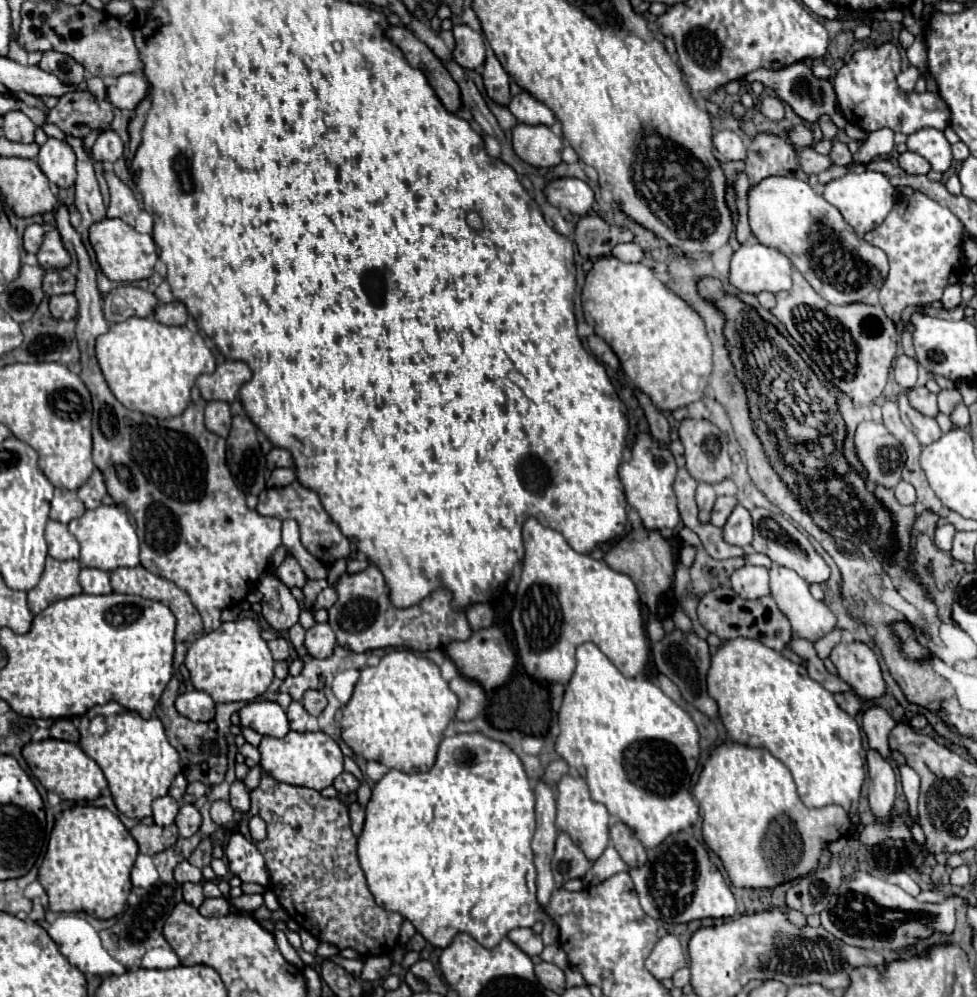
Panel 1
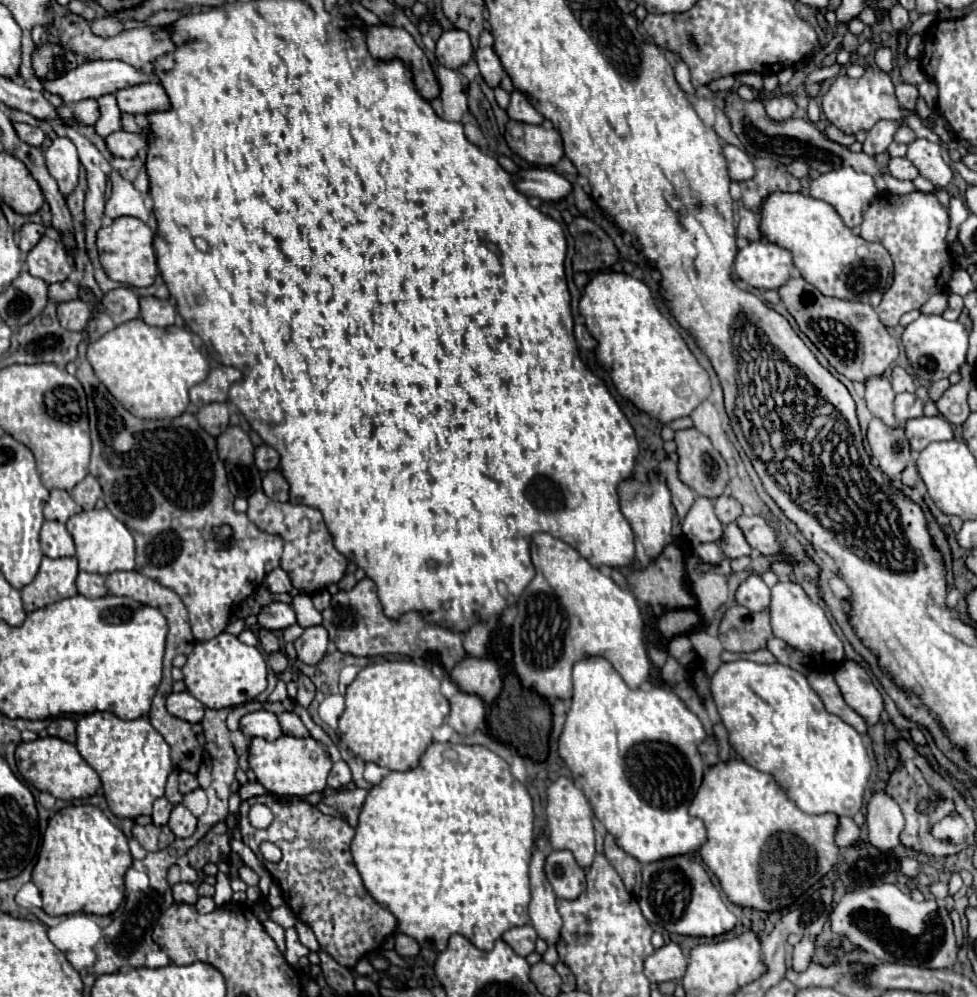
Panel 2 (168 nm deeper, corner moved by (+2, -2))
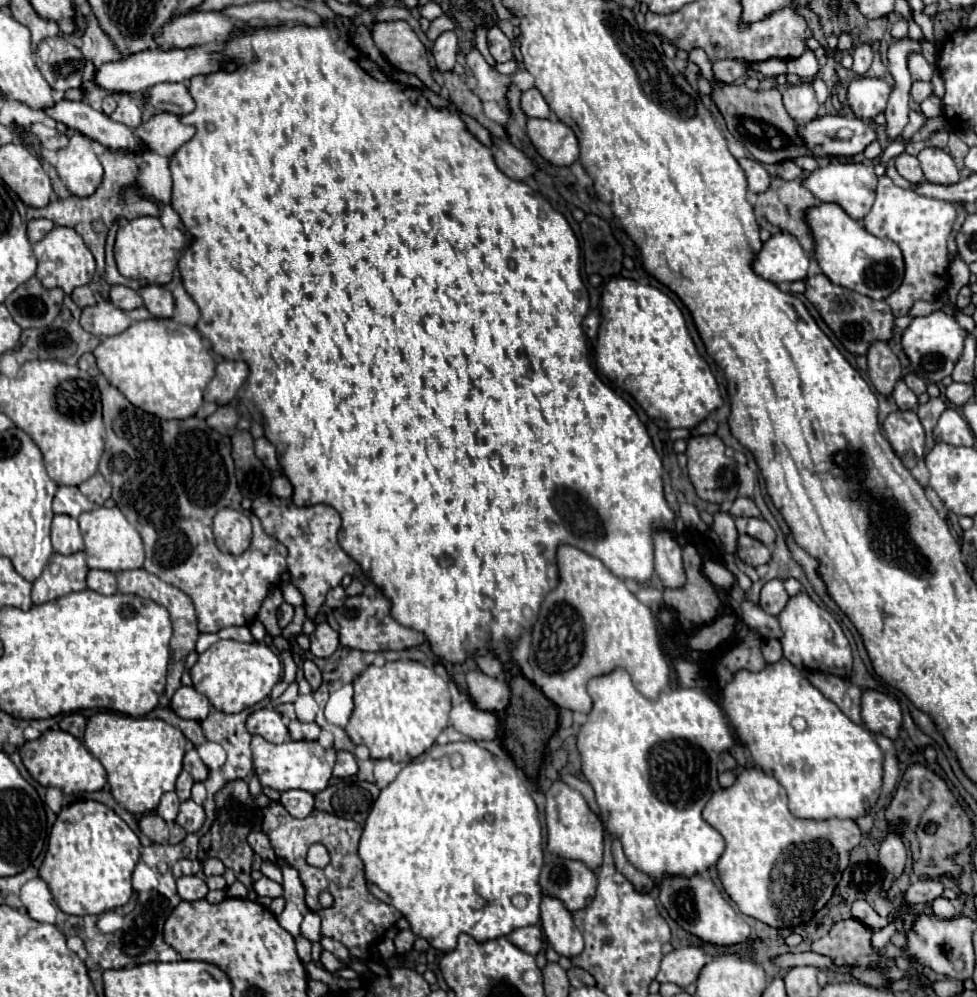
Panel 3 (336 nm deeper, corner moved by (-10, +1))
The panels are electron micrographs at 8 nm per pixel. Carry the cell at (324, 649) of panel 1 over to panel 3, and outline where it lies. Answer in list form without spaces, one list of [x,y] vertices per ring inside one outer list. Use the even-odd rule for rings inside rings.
[[[324,621],[316,625],[316,631],[310,635],[310,651],[316,657],[330,657],[338,649],[338,633]]]

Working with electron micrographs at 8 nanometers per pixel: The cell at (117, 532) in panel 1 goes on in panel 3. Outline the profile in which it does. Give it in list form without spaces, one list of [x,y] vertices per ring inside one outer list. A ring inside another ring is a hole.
[[[96,507],[92,511],[86,511],[78,517],[80,531],[84,535],[84,553],[90,569],[104,569],[104,571],[126,571],[126,569],[140,569],[144,563],[144,545],[140,539],[140,533],[134,525],[128,523],[128,519],[122,515],[118,507]]]

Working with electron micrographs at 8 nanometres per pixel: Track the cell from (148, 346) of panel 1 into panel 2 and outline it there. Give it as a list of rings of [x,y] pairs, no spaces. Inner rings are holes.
[[[142,318],[124,322],[92,342],[86,360],[108,392],[128,412],[146,420],[180,416],[188,406],[188,390],[202,382],[210,370],[206,356],[194,346],[186,328],[156,328],[144,324]]]

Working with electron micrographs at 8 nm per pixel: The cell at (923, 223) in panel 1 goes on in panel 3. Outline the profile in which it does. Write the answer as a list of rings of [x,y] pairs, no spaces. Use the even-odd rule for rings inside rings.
[[[888,175],[878,179],[876,187],[876,201],[872,211],[864,217],[864,227],[876,237],[892,239],[904,255],[906,261],[906,275],[902,285],[886,299],[892,309],[894,317],[904,317],[912,309],[912,305],[920,299],[934,301],[950,285],[948,275],[948,235],[956,221],[956,209],[952,203],[942,199],[932,199],[918,195],[916,191],[900,189],[892,183]]]

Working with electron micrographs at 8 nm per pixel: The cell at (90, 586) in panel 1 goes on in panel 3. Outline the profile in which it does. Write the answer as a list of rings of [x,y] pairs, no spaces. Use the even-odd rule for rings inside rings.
[[[90,569],[88,571],[88,589],[102,593],[102,595],[114,595],[116,593],[116,575],[110,571]]]

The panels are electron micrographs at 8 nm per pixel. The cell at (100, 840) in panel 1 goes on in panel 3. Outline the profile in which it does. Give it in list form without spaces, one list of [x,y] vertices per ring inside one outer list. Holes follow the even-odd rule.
[[[76,801],[58,813],[40,877],[64,913],[98,915],[128,903],[132,895],[132,871],[138,861],[140,839],[112,809],[98,801]]]

